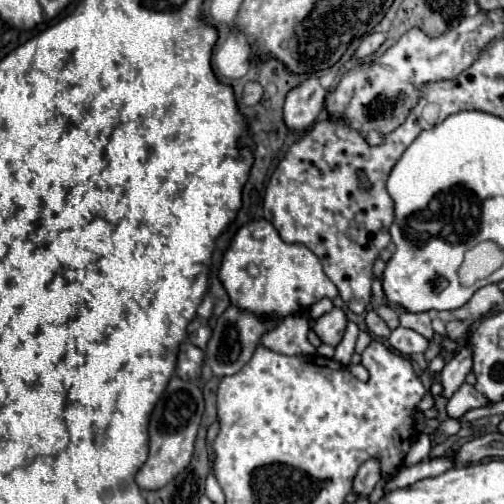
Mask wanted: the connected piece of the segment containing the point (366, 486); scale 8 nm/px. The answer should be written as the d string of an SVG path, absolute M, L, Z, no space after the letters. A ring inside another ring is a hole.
M371 459L371 461L363 463L363 465L359 467L359 473L357 473L355 481L353 481L353 493L355 493L357 497L369 497L371 491L375 489L375 485L379 483L379 479L381 479L379 461Z

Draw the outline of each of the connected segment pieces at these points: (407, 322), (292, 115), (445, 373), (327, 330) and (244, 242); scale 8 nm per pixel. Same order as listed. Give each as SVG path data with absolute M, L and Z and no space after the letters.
M399 305L395 307L397 313L399 313L399 321L401 321L401 327L409 327L417 333L421 333L423 337L431 339L433 337L433 327L431 327L431 319L427 313L409 313L407 309L401 309Z
M315 75L303 79L285 97L285 107L283 107L285 125L293 131L309 129L323 109L325 95L327 91L321 87Z
M467 343L455 353L455 357L441 371L441 385L443 385L445 399L449 399L465 383L471 365L473 365L473 347L471 343Z
M333 307L329 313L321 315L321 317L315 321L313 331L321 337L323 343L335 347L335 345L343 339L345 325L347 325L347 315L345 315L345 311L339 309L339 307Z
M257 219L243 225L223 255L219 279L225 285L231 303L255 315L295 315L307 311L323 297L335 299L337 287L323 273L321 261L305 247L281 241L277 229Z

